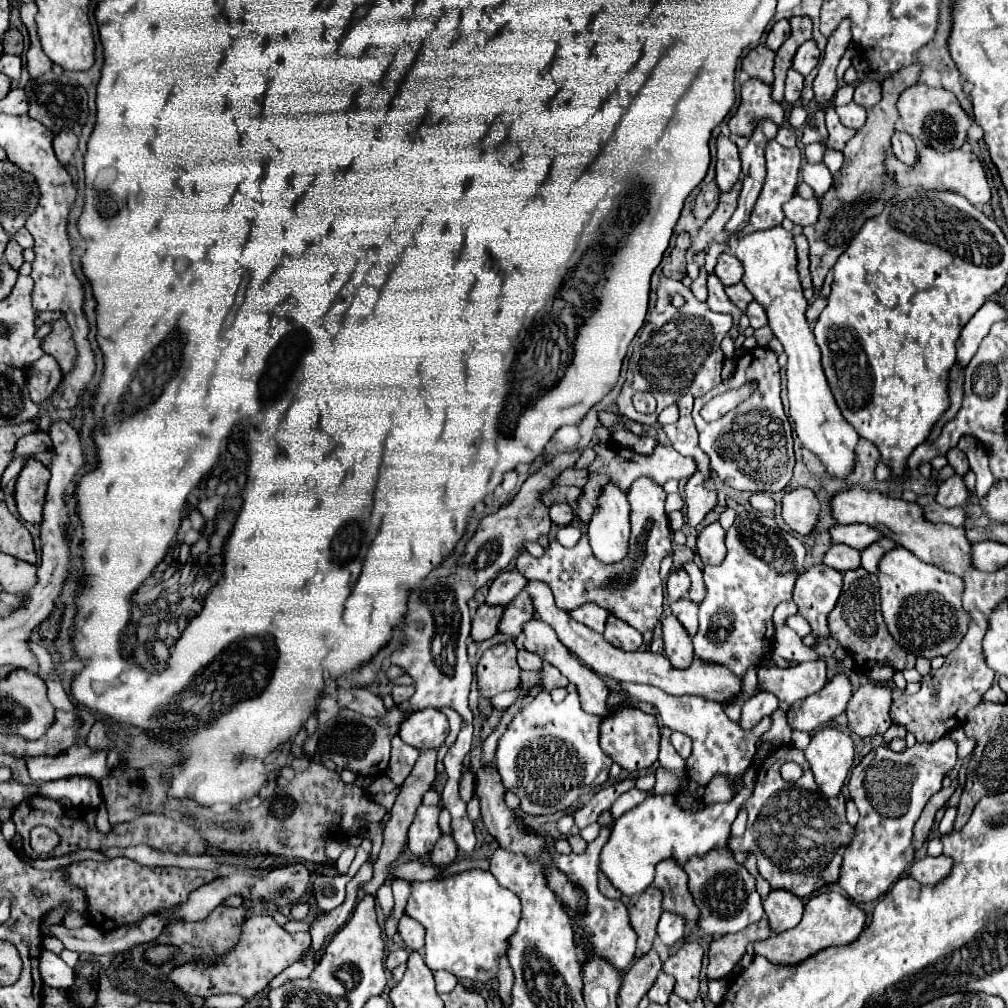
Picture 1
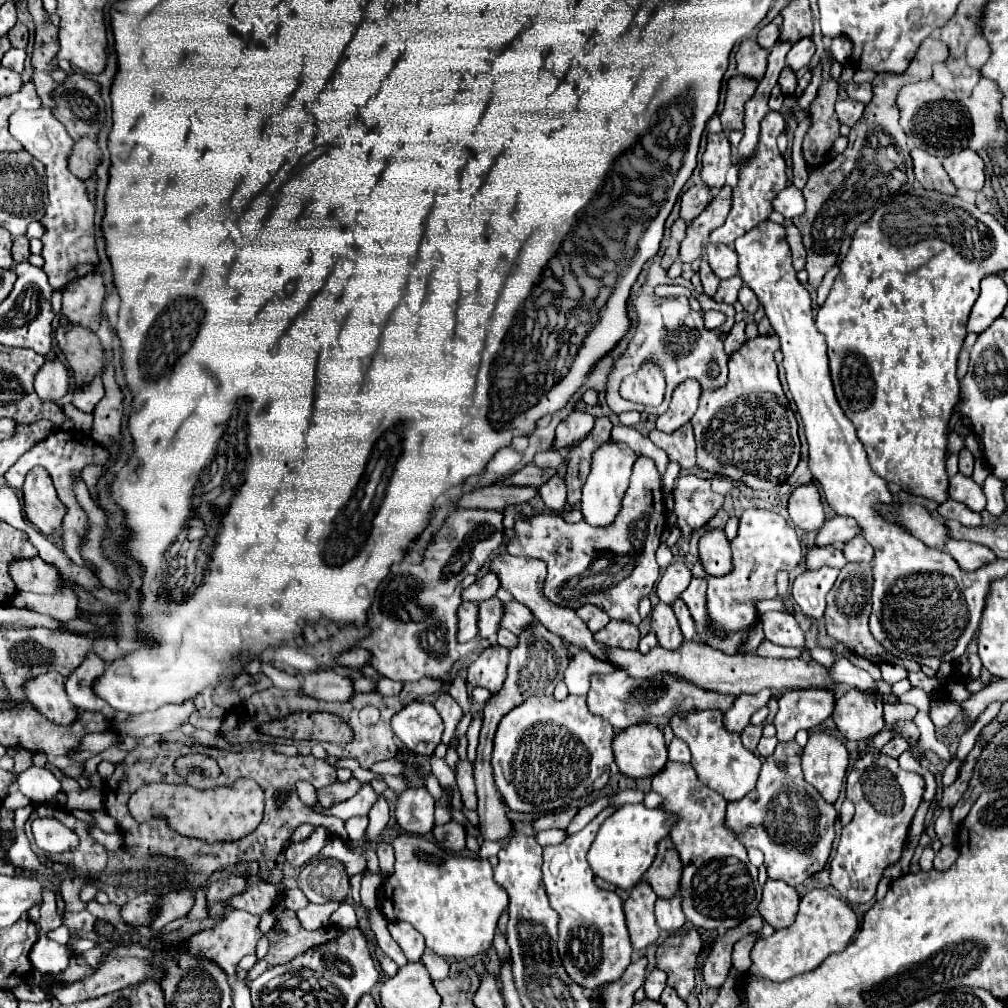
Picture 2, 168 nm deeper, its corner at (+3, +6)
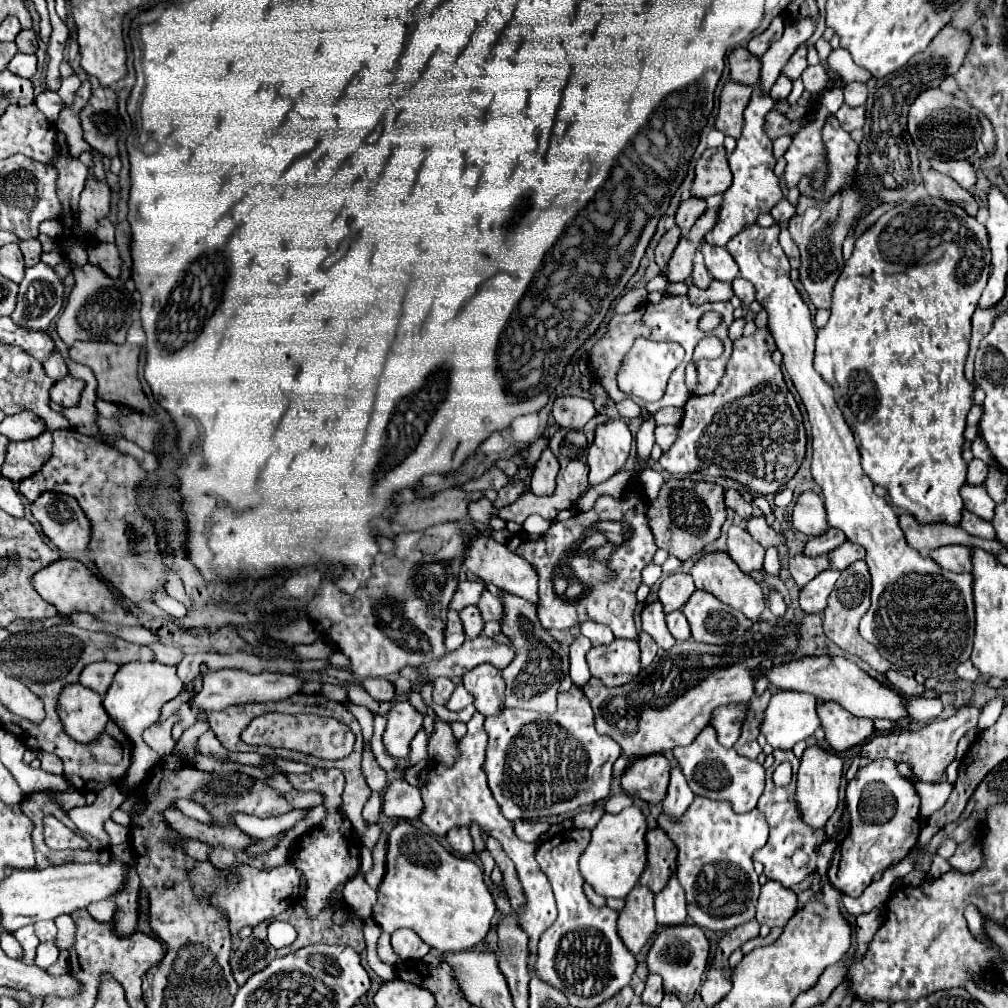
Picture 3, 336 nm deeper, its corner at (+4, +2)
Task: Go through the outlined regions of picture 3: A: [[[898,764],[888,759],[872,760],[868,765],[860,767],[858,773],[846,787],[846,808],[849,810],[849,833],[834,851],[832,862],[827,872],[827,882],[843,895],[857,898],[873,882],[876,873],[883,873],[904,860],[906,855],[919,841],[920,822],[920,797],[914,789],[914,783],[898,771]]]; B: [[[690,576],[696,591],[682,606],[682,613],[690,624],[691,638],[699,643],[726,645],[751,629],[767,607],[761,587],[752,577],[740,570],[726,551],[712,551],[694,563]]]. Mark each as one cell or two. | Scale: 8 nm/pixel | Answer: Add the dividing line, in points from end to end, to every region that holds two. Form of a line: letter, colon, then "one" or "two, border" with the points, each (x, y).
A: one
B: two, border (697, 590), (702, 589), (710, 592), (724, 603), (730, 604), (739, 610), (753, 623)

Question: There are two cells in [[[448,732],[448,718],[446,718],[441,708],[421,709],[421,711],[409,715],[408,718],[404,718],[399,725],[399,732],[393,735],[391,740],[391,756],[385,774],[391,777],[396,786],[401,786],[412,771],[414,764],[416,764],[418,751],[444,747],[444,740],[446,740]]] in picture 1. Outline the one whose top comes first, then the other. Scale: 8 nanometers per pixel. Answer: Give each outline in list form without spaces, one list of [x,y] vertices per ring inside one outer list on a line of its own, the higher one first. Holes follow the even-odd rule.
[[[427,708],[404,718],[398,733],[404,743],[419,751],[444,747],[448,732],[448,718],[441,708]]]
[[[399,733],[393,735],[389,767],[385,774],[391,777],[396,786],[401,786],[416,764],[417,756],[418,750],[404,743]]]

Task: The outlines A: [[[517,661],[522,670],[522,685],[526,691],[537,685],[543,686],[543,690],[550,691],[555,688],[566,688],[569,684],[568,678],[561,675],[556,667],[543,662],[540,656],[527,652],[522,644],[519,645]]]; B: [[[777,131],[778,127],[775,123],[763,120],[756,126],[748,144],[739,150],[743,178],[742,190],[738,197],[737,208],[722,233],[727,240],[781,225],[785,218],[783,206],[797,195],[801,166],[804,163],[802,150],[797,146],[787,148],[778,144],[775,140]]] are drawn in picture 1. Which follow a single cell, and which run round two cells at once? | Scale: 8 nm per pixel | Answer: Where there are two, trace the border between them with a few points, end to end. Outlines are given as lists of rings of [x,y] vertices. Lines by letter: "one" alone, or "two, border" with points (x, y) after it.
A: two, border (543, 662), (542, 668), (538, 671), (522, 670)
B: two, border (774, 140), (765, 146), (766, 173), (749, 219), (740, 231), (741, 235)

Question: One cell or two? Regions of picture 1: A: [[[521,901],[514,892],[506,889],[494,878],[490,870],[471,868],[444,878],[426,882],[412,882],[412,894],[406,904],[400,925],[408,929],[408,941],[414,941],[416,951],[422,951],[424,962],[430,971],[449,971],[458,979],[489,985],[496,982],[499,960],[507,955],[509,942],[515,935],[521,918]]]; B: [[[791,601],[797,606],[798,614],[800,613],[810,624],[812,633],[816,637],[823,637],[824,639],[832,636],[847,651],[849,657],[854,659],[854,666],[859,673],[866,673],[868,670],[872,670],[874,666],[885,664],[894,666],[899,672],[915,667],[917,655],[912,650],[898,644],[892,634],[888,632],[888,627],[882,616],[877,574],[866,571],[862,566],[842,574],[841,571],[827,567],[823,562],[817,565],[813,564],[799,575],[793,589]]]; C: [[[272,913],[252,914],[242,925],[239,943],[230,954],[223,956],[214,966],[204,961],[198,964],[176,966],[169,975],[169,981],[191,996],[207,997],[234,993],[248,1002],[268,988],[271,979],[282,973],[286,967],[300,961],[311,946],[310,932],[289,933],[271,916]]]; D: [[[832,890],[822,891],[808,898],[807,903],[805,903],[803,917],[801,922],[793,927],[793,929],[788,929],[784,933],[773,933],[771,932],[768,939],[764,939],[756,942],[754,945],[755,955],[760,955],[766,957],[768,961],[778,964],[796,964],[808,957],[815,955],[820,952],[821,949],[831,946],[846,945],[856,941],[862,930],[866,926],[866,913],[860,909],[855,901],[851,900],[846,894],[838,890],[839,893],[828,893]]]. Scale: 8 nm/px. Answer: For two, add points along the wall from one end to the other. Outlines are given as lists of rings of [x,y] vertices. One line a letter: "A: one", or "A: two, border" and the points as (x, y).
A: two, border (405, 914), (412, 916), (423, 926), (423, 951)
B: two, border (843, 574), (838, 598), (827, 615), (827, 625), (831, 635)
C: one
D: one

